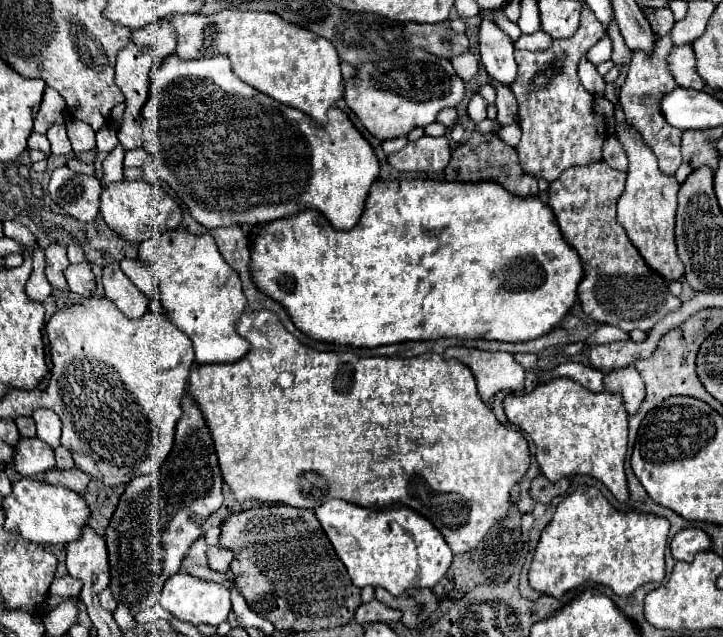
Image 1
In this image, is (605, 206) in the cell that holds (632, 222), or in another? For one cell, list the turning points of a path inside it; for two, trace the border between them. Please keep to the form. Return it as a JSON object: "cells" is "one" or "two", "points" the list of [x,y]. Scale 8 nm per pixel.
{"cells":"two","points":[[626,173],[625,189],[616,207],[617,222],[625,229],[629,240],[637,248],[643,260],[651,267],[651,270],[660,274],[668,283]]}

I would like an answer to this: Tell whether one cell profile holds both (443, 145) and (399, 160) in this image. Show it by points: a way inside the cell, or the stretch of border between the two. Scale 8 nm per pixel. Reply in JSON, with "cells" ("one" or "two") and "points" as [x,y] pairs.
{"cells":"one","points":[[422,153]]}

